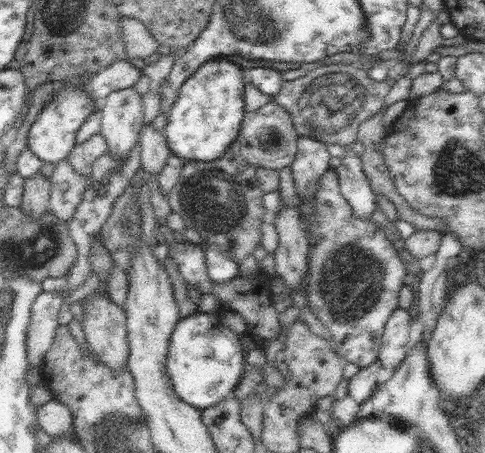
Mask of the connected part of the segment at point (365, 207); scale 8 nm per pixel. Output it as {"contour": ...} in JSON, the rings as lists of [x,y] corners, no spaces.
{"contour":[[[352,145],[345,147],[341,164],[335,168],[340,181],[340,192],[346,197],[357,219],[371,221],[373,212],[378,207],[376,194],[364,174],[362,159],[351,149]]]}

